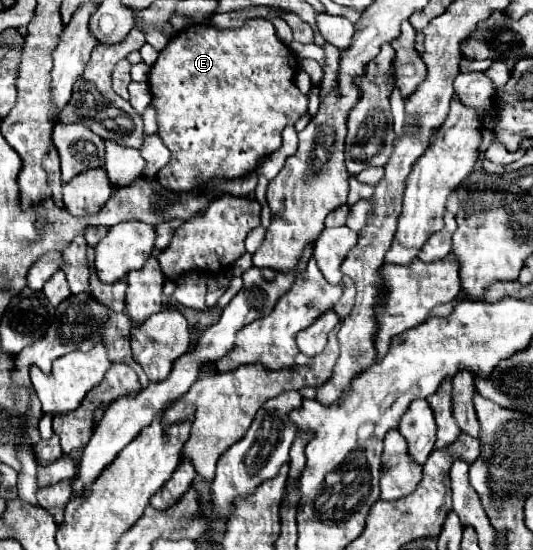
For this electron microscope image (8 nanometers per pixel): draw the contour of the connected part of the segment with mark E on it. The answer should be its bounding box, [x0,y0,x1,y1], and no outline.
[148,19,308,191]

